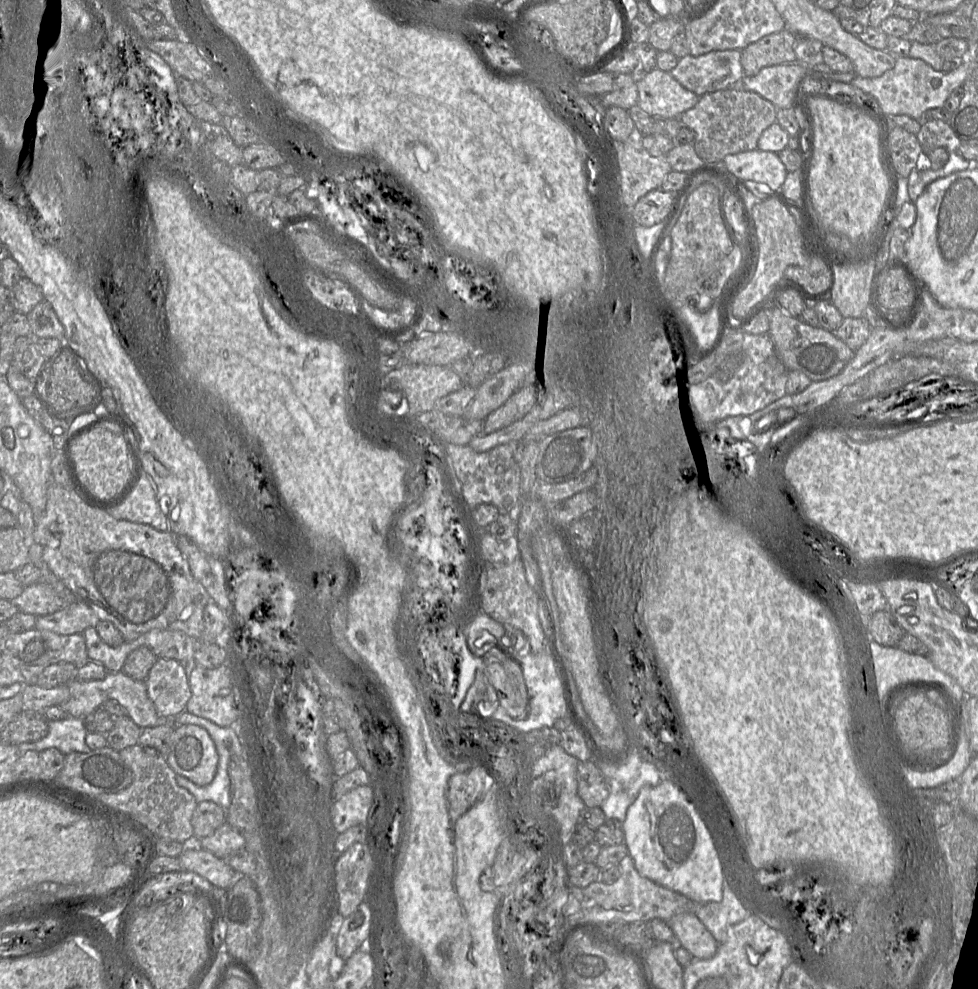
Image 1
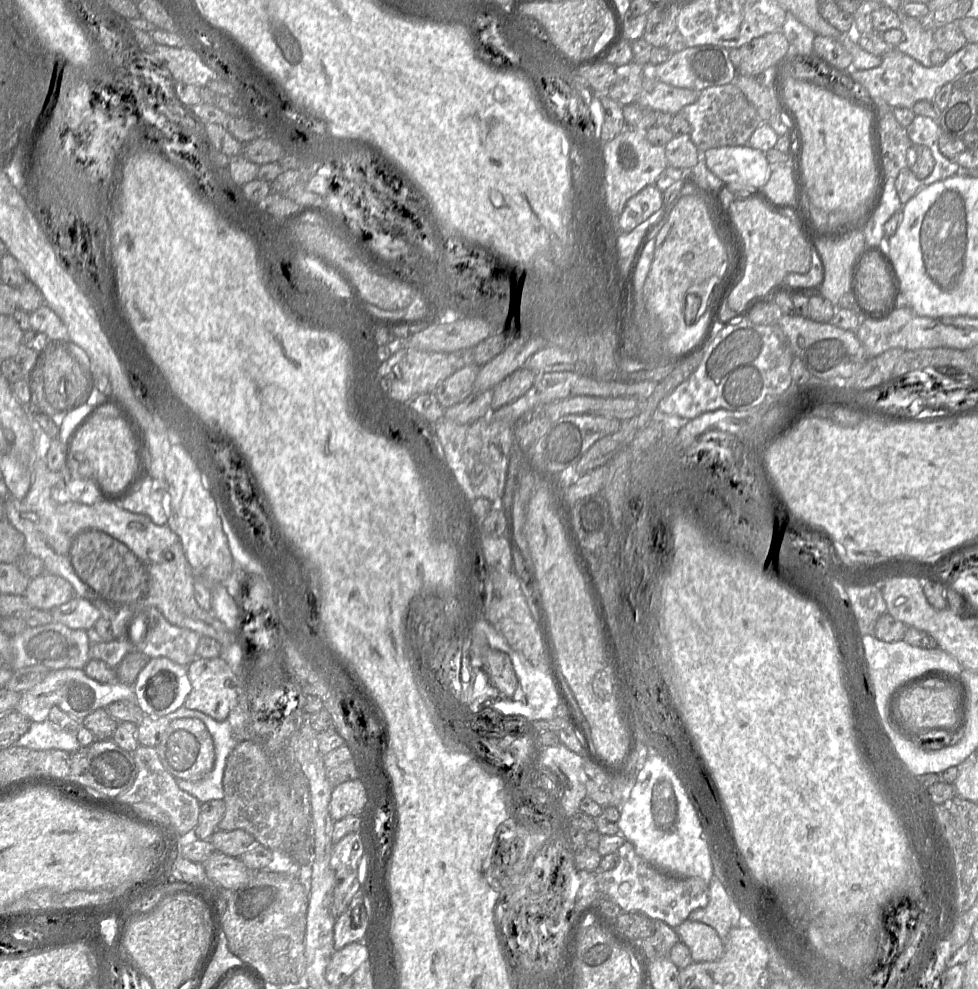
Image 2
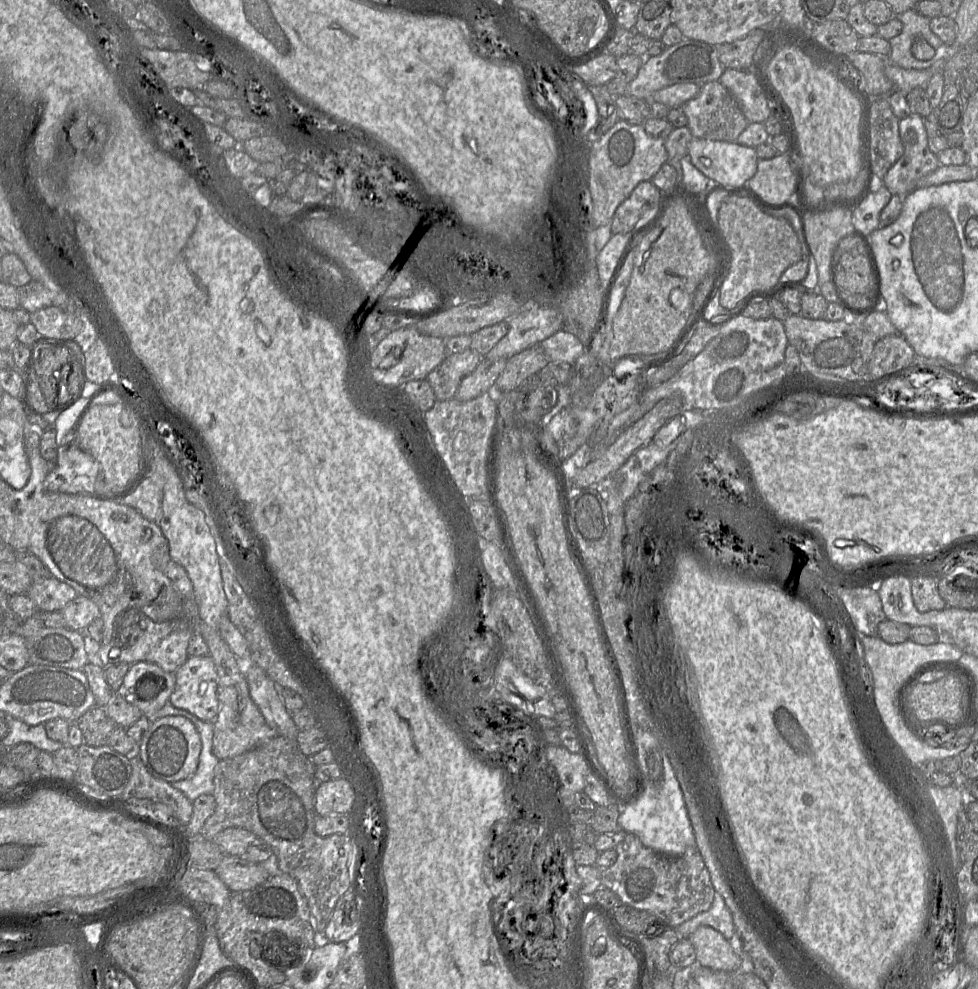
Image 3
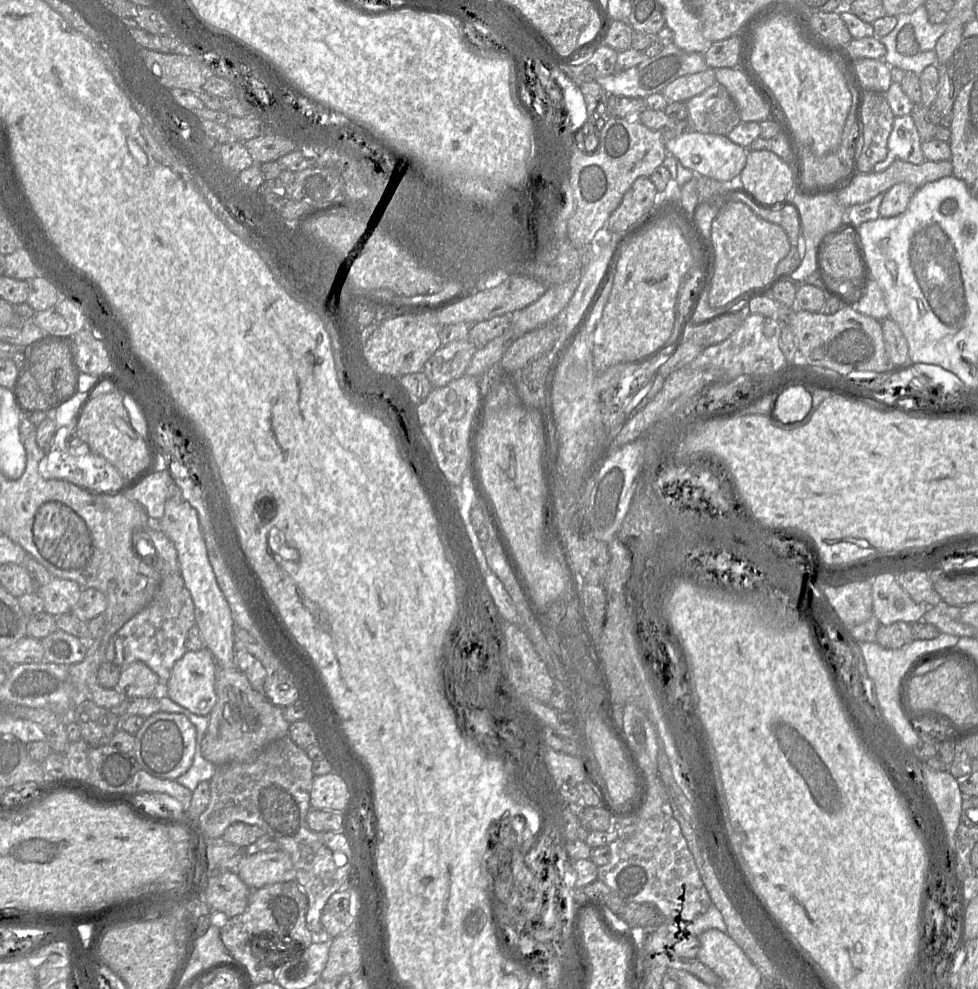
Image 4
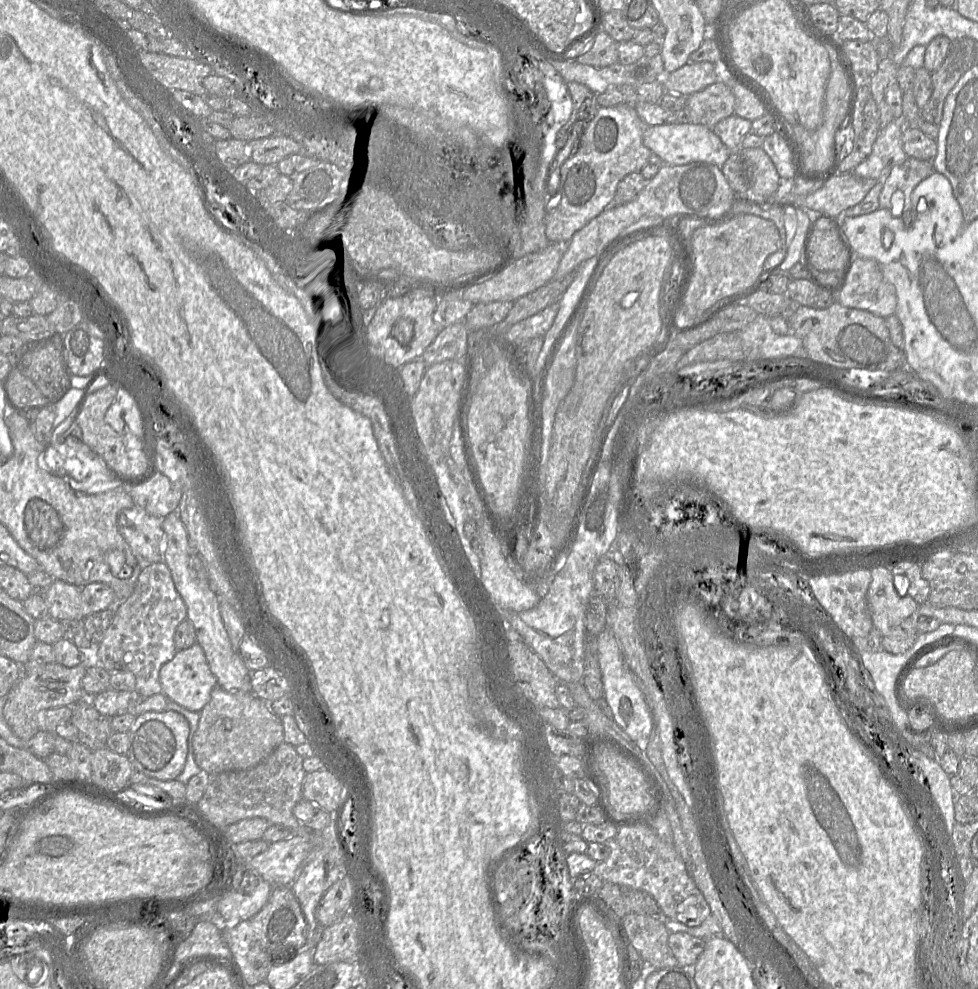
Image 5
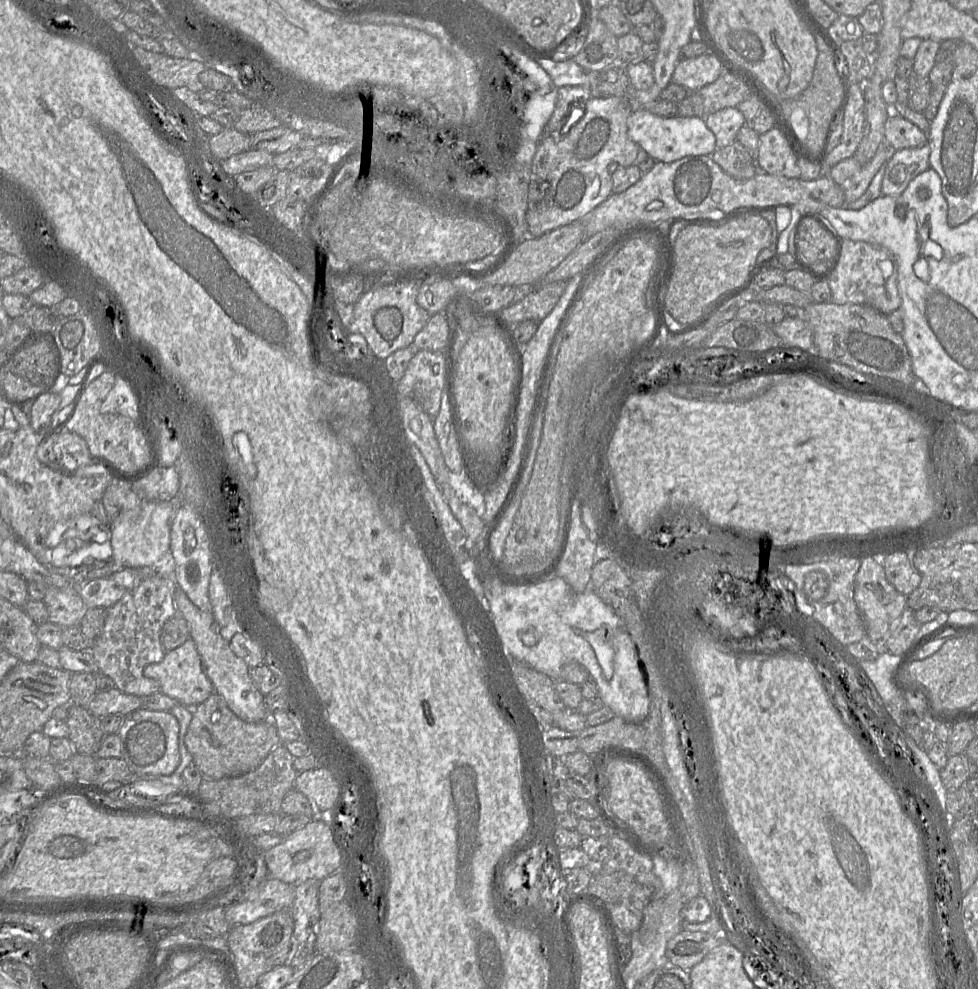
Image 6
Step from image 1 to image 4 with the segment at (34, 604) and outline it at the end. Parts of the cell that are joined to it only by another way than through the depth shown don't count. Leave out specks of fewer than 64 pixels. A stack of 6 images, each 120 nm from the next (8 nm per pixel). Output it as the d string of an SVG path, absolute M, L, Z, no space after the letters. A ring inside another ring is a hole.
M53 577L36 592L44 601L44 612L56 617L72 611L80 598L82 588L75 581Z

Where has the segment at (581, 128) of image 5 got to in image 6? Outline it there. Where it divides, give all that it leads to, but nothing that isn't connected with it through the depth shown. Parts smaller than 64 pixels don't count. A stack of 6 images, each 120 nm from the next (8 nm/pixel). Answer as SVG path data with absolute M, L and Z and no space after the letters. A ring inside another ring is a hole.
M563 86L558 88L554 112L543 133L560 140L585 114L585 104L591 98L587 87Z

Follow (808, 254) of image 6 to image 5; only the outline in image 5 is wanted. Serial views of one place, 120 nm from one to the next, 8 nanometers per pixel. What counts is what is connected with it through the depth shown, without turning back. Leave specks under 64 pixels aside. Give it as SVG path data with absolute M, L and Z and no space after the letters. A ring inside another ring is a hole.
M834 218L816 220L808 251L811 263L824 273L843 273L850 266L850 258Z

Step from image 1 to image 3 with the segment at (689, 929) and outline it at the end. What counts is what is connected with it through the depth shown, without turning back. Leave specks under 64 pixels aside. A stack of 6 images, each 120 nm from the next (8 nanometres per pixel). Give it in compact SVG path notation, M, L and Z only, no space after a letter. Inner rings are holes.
M699 926L688 939L695 949L696 962L700 965L721 971L733 971L740 968L741 956L735 952L729 940L714 928Z

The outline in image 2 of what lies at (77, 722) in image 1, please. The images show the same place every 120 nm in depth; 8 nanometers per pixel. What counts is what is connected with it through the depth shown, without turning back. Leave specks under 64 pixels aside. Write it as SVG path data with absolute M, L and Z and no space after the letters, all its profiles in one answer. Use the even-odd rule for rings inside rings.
M48 719L41 723L31 722L29 730L13 746L42 751L55 749L69 754L77 752L80 748L77 734L61 730Z

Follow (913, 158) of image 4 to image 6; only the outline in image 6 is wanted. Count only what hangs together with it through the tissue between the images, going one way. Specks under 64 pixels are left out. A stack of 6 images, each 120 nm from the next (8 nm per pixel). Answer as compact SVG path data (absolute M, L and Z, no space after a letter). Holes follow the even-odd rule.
M884 139L882 147L866 165L850 157L825 170L823 175L829 175L842 188L846 204L852 203L865 193L878 170L890 159L892 150Z

